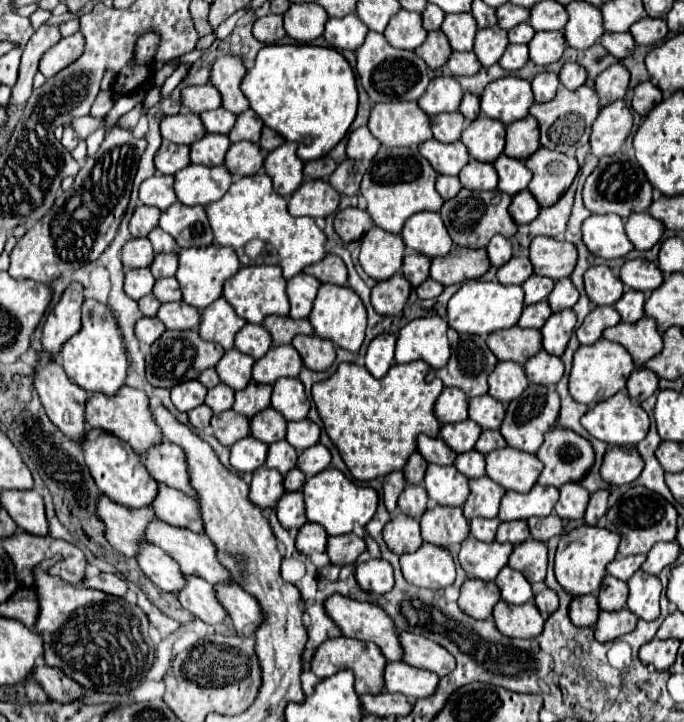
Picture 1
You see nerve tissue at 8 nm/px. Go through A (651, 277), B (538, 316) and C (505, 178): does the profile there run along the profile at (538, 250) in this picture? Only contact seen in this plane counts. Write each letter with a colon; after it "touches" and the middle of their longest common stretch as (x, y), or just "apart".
A: apart
B: apart
C: apart

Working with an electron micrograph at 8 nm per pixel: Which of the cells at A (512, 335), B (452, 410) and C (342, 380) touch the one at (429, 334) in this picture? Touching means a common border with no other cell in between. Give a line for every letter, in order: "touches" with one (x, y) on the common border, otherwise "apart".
A: apart
B: apart
C: touches (414, 360)

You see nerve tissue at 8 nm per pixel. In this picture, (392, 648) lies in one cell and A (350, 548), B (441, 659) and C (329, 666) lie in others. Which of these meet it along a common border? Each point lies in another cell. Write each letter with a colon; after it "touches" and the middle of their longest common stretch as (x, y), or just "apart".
A: apart
B: touches (401, 645)
C: touches (368, 641)

